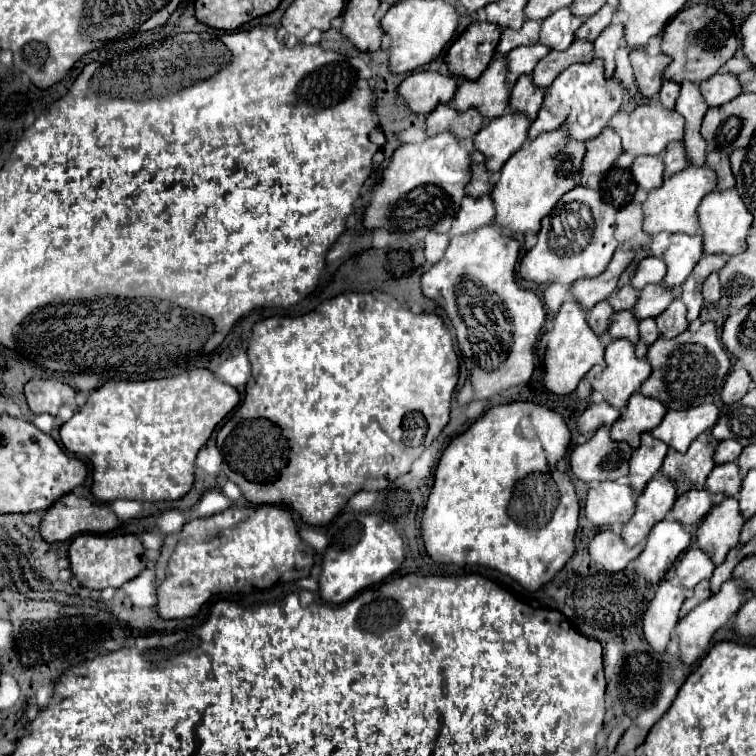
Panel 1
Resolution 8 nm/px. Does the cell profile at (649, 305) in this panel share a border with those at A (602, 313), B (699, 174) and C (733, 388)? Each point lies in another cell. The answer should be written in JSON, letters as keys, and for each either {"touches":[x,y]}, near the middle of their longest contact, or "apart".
{"A":"apart","B":"apart","C":"apart"}

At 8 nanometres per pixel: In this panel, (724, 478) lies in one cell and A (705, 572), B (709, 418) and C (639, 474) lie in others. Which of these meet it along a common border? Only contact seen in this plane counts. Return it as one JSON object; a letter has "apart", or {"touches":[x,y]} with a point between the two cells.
{"A":"apart","B":"apart","C":"apart"}

